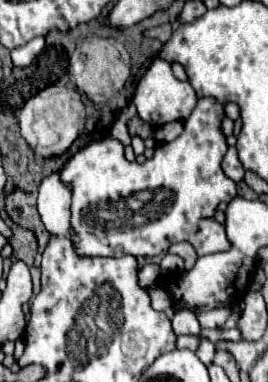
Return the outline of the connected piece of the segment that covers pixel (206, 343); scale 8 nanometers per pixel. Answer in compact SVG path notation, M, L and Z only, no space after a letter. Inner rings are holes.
M197 336L199 338L199 346L197 346L197 356L199 360L209 366L213 362L213 354L215 354L215 344L203 336Z

